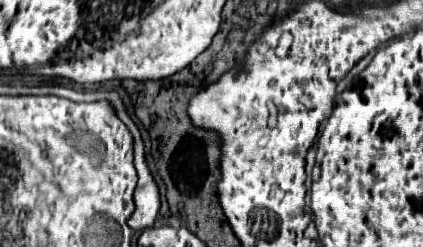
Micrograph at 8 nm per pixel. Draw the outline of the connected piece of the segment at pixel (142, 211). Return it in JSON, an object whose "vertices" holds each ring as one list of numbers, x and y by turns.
{"vertices":[[134,148,134,164,138,170,138,186,134,192,136,210,130,216,130,226,134,230,144,230,154,226,156,222,156,216,160,210,160,190,146,164,144,148]]}

